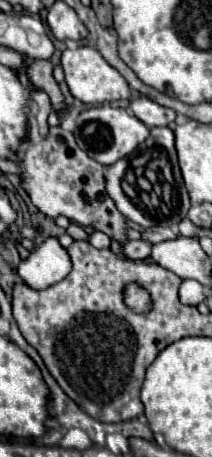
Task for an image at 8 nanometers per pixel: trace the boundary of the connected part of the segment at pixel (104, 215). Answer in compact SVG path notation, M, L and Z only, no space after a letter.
M51 127L47 139L35 147L27 147L27 153L21 153L19 161L25 169L23 187L27 189L31 201L47 217L65 215L77 225L103 231L121 245L129 241L127 219L113 205L113 199L105 191L105 167L93 161L83 149L79 149L73 133L61 127Z

